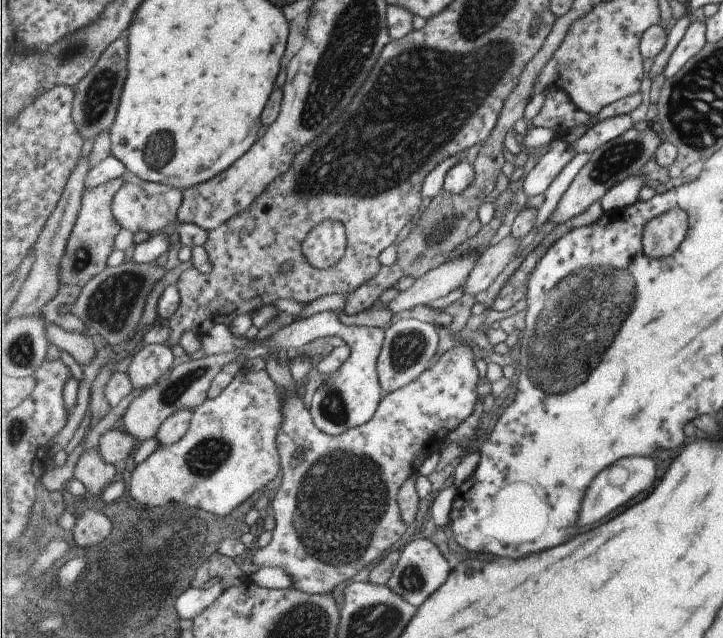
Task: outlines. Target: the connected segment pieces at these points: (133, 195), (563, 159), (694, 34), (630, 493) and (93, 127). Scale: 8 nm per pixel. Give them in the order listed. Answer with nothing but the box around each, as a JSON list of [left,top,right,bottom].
[[114,171,184,233],[523,139,575,197],[663,22,707,79],[579,456,657,526],[73,38,129,140]]

